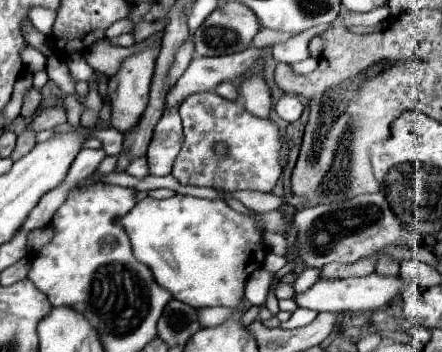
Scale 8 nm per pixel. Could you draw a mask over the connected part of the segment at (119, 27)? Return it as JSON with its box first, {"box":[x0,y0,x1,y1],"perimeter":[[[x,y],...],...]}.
{"box":[106,20,134,38],"perimeter":[[[118,20],[118,22],[114,22],[108,30],[106,30],[106,38],[114,38],[114,36],[120,36],[120,34],[124,34],[124,32],[130,32],[130,30],[134,30],[134,24],[130,22],[130,20]]]}

